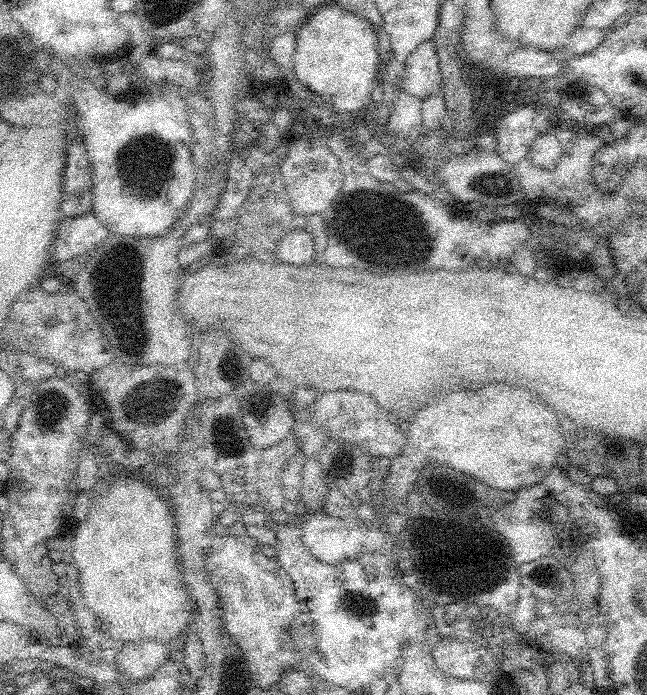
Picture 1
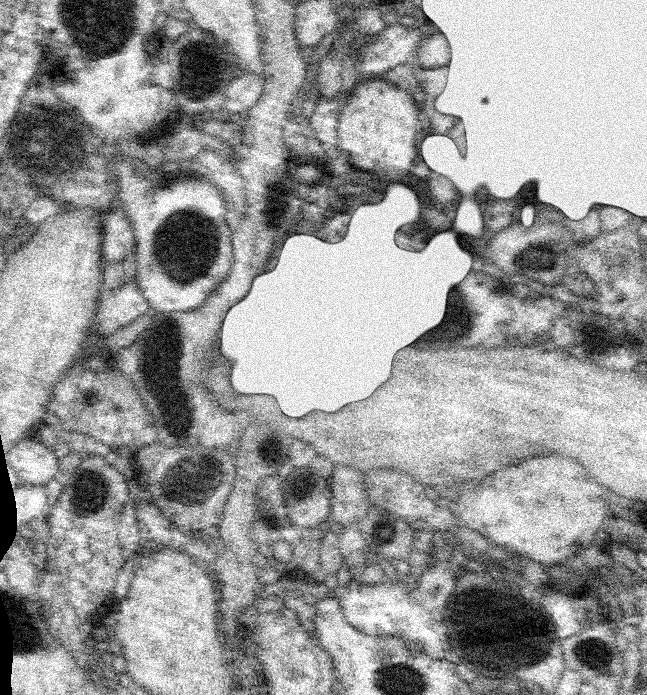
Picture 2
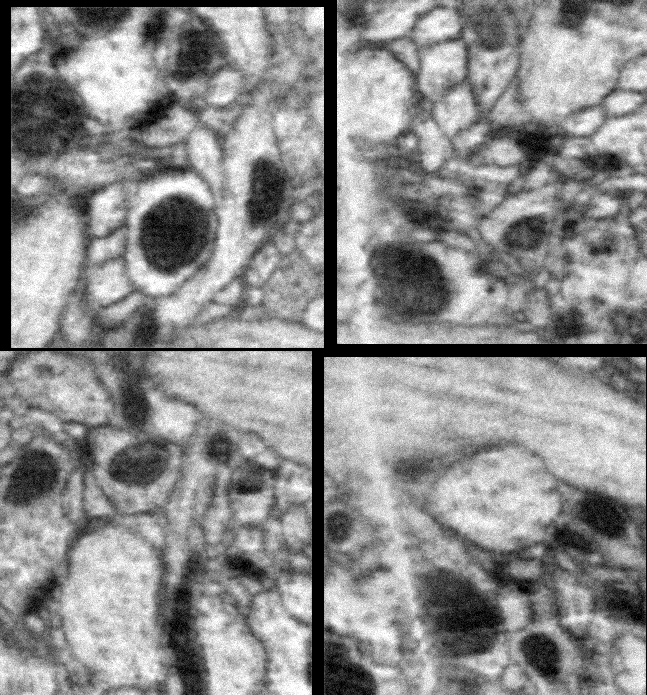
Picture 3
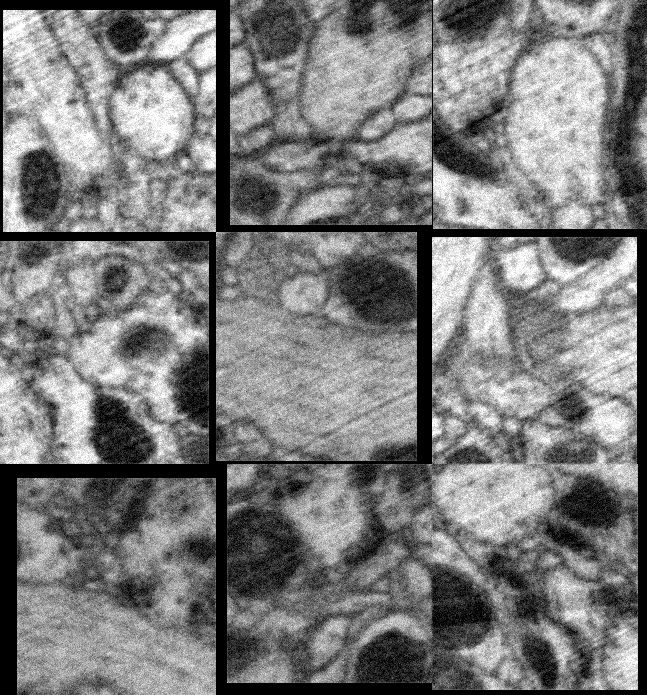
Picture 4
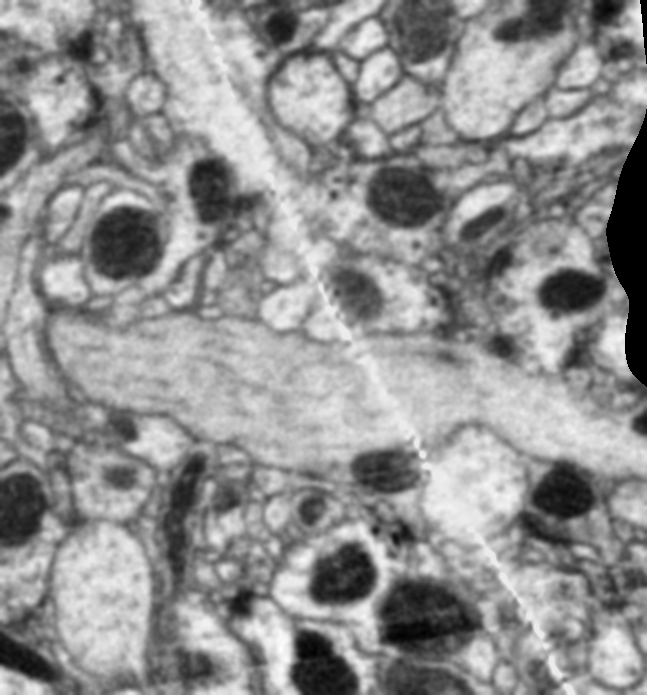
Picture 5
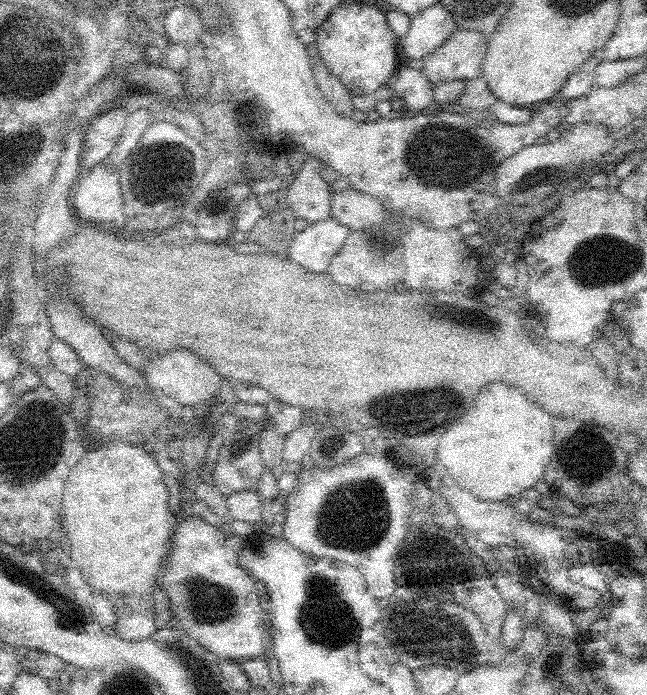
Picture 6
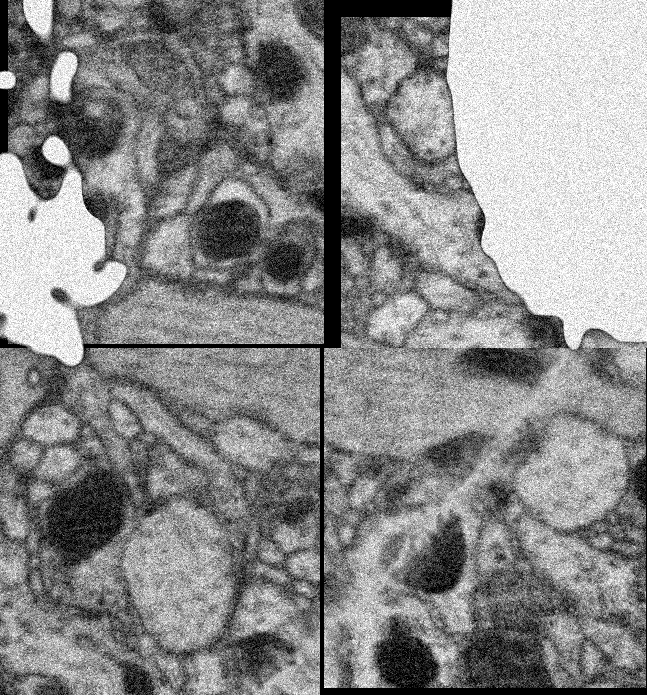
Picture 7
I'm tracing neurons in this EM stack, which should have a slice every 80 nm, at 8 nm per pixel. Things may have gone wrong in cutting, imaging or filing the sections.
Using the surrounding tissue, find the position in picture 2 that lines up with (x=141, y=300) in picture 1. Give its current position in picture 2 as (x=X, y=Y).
(x=182, y=377)

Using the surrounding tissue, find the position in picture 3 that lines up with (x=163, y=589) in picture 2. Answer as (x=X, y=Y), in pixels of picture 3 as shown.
(x=104, y=570)

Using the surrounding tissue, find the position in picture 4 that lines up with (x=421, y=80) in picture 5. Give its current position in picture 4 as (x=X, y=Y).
(x=275, y=78)

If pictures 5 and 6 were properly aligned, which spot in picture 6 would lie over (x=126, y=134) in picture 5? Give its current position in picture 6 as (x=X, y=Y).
(x=166, y=65)

